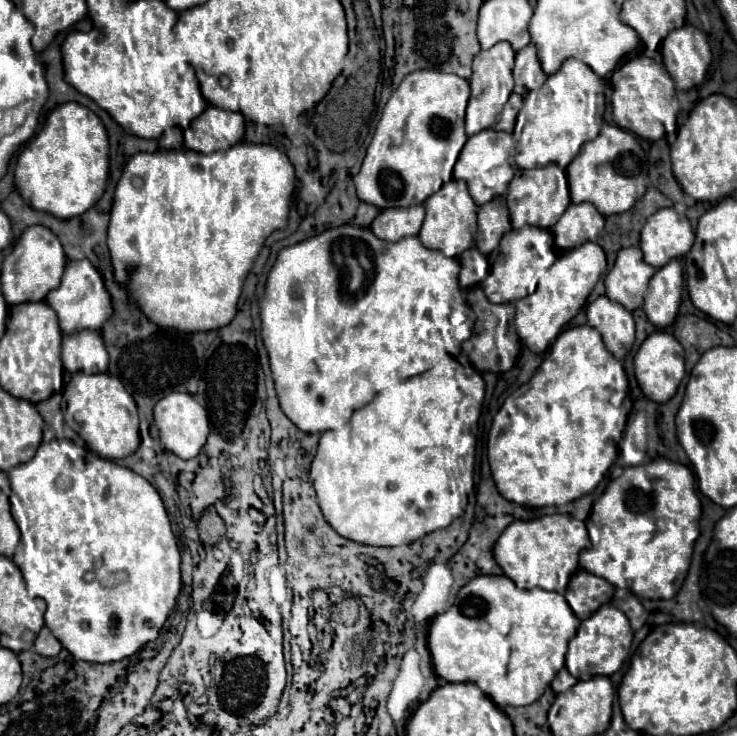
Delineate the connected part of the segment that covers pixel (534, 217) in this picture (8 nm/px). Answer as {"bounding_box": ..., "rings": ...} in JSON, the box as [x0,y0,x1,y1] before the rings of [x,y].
{"bounding_box":[506,164,570,228],"rings":[[[548,164],[544,168],[532,168],[532,170],[518,170],[508,186],[506,195],[506,205],[514,228],[522,228],[522,226],[552,228],[556,220],[564,214],[568,204],[570,204],[570,194],[566,171],[558,168],[556,164]]]}

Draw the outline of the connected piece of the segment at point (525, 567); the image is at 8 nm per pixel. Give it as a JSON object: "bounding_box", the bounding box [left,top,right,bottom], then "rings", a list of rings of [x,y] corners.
{"bounding_box":[494,514,590,594],"rings":[[[552,514],[538,520],[512,522],[494,546],[494,560],[518,588],[558,590],[564,594],[570,576],[578,568],[578,554],[588,548],[588,544],[590,540],[584,522],[570,514]]]}

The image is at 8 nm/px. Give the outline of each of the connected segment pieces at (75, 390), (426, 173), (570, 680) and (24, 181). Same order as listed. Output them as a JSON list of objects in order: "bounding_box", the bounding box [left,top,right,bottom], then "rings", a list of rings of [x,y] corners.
[{"bounding_box":[62,372,138,458],"rings":[[[108,372],[99,374],[74,374],[72,380],[64,386],[62,410],[65,423],[86,442],[86,446],[102,458],[126,458],[138,444],[138,408],[136,402],[120,379]]]},{"bounding_box":[354,70,470,208],"rings":[[[416,70],[408,74],[386,102],[376,134],[366,150],[362,168],[354,176],[358,198],[378,208],[414,206],[422,204],[430,194],[434,194],[443,184],[450,181],[453,178],[454,165],[468,140],[465,131],[468,98],[470,98],[468,80],[456,74],[446,74],[440,70]]]},{"bounding_box":[552,668,578,694],"rings":[[[562,668],[558,674],[556,674],[556,678],[552,680],[552,690],[558,694],[558,692],[564,692],[564,690],[568,690],[570,686],[574,686],[578,680],[574,678],[574,676],[570,676],[570,672],[566,670],[566,668]]]},{"bounding_box":[14,102,108,218],"rings":[[[78,102],[60,104],[50,112],[42,130],[22,148],[14,182],[24,202],[56,218],[84,214],[102,196],[108,180],[108,136],[100,118]]]}]

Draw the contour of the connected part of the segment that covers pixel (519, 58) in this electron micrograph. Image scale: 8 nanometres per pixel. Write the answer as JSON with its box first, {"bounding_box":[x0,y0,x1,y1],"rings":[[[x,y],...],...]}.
{"bounding_box":[514,44,546,96],"rings":[[[528,44],[524,46],[518,54],[516,54],[516,66],[514,66],[514,92],[524,96],[528,94],[530,90],[536,90],[544,84],[546,80],[546,74],[540,66],[540,60],[538,60],[538,52],[536,52],[536,46],[534,44]]]}

